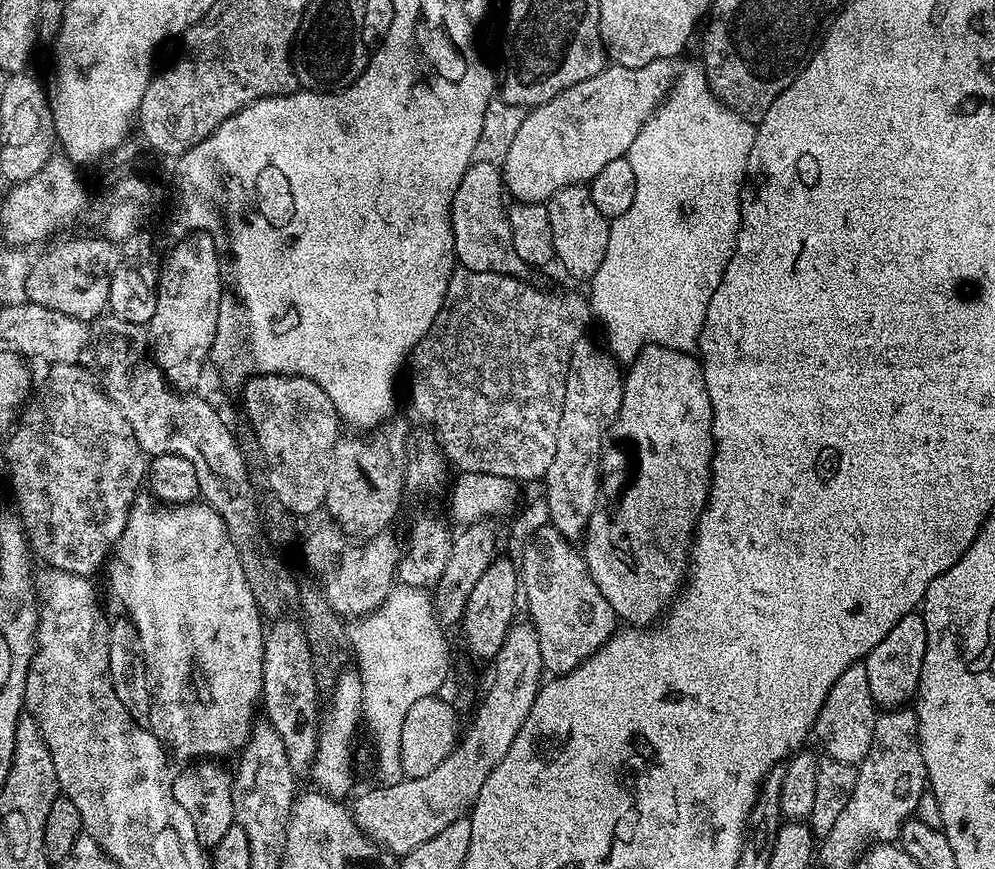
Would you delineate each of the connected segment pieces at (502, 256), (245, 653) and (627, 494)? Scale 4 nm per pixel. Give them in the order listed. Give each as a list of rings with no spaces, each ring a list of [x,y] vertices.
[[[473,161],[463,175],[452,200],[452,233],[455,234],[455,252],[459,265],[479,273],[497,272],[507,276],[527,277],[530,266],[514,250],[514,234],[510,230],[510,218],[506,207],[506,189],[501,169],[488,161]]]
[[[151,494],[137,495],[128,510],[128,521],[116,542],[114,555],[107,561],[106,572],[107,568],[108,580],[121,606],[132,615],[144,651],[142,659],[152,691],[147,727],[165,749],[185,752],[192,756],[188,758],[243,748],[250,731],[254,700],[261,697],[264,687],[266,624],[222,518],[205,502],[168,504]]]
[[[646,344],[635,360],[627,365],[624,376],[622,404],[610,425],[610,438],[620,453],[612,468],[620,472],[624,463],[632,463],[632,477],[624,484],[612,521],[608,524],[608,552],[583,553],[592,580],[602,590],[606,602],[621,621],[643,625],[677,593],[678,580],[686,572],[686,553],[690,537],[708,503],[708,489],[712,482],[712,407],[706,390],[704,370],[692,352],[679,352],[664,344]]]

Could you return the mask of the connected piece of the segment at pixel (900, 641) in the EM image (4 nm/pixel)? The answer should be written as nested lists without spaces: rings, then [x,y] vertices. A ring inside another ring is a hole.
[[[913,614],[903,616],[894,630],[890,630],[890,634],[886,634],[886,638],[882,638],[882,642],[874,646],[874,650],[870,650],[862,663],[866,666],[866,682],[870,682],[870,694],[876,705],[884,710],[896,710],[907,705],[904,703],[917,695],[927,649],[928,635],[923,615]]]

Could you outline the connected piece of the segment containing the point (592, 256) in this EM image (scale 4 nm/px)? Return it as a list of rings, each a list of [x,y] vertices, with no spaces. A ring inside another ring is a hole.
[[[572,184],[551,196],[547,203],[550,218],[552,249],[555,259],[574,278],[591,279],[601,265],[609,242],[609,221],[591,199],[587,185]]]

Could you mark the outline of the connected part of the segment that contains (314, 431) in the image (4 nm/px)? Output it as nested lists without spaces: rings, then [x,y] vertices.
[[[261,374],[249,376],[243,381],[246,419],[252,425],[258,438],[258,446],[264,455],[264,464],[268,468],[268,486],[272,489],[278,502],[286,506],[297,518],[308,516],[311,512],[321,511],[326,498],[326,478],[328,477],[328,460],[337,451],[336,439],[340,436],[342,421],[334,410],[334,402],[310,378],[301,376],[281,376],[279,374]]]

